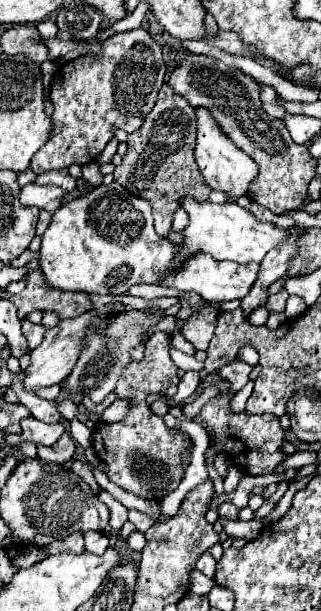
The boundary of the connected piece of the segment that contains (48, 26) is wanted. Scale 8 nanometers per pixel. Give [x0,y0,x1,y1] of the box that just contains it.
[38,19,58,39]

